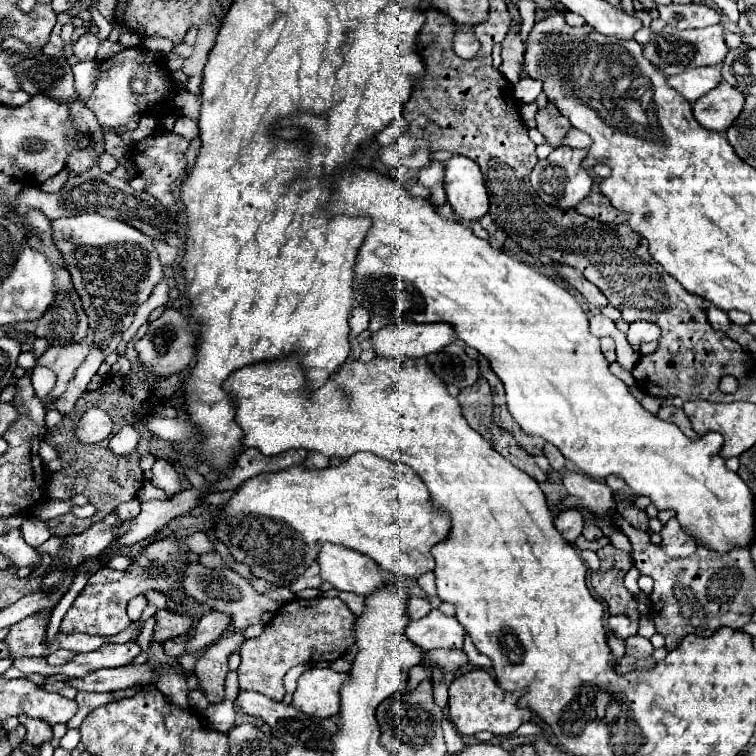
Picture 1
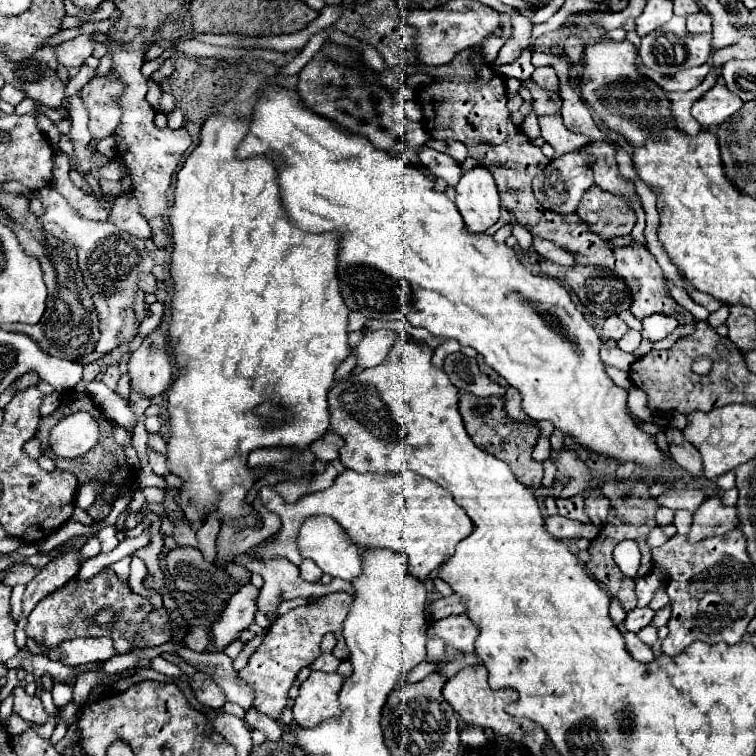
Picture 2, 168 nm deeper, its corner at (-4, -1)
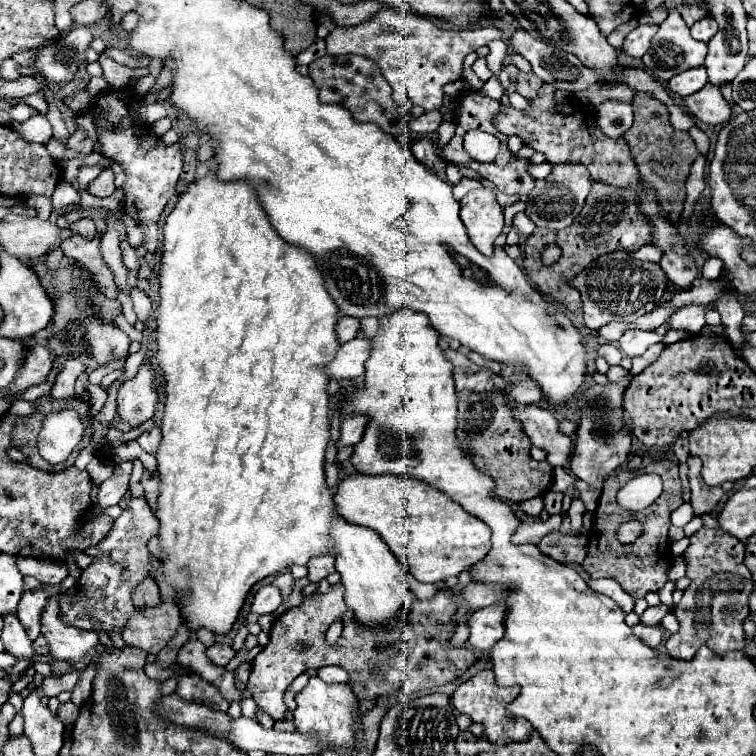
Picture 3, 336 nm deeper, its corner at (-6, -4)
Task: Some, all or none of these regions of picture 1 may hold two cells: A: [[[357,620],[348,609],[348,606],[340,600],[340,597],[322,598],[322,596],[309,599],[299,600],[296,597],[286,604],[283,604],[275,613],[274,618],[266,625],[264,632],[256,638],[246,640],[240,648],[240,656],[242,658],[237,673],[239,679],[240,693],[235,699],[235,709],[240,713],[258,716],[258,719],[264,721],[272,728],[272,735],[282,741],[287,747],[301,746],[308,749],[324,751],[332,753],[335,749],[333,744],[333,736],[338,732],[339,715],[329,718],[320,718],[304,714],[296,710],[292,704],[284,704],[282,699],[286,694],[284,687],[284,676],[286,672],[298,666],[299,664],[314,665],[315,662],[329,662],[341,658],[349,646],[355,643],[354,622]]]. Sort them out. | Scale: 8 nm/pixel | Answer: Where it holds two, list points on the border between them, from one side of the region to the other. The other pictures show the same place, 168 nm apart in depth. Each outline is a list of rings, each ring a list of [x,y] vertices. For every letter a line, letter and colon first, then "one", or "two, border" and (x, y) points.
A: two, border (240, 690), (259, 691), (274, 700), (281, 701)

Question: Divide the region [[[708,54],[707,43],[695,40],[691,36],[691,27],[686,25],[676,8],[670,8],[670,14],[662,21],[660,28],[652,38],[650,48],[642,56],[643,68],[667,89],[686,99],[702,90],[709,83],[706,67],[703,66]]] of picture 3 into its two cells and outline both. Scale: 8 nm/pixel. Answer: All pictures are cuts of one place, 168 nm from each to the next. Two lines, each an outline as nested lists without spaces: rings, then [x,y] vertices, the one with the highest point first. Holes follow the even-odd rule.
[[[670,8],[670,14],[660,24],[660,28],[652,38],[650,48],[642,56],[641,62],[644,70],[665,85],[676,74],[702,66],[707,54],[707,43],[695,40],[691,36],[691,27],[686,25],[680,12],[676,8]]]
[[[698,66],[698,68],[691,68],[685,72],[680,72],[670,78],[665,84],[666,88],[675,92],[677,95],[686,99],[696,92],[702,90],[709,83],[708,75],[705,66]]]

